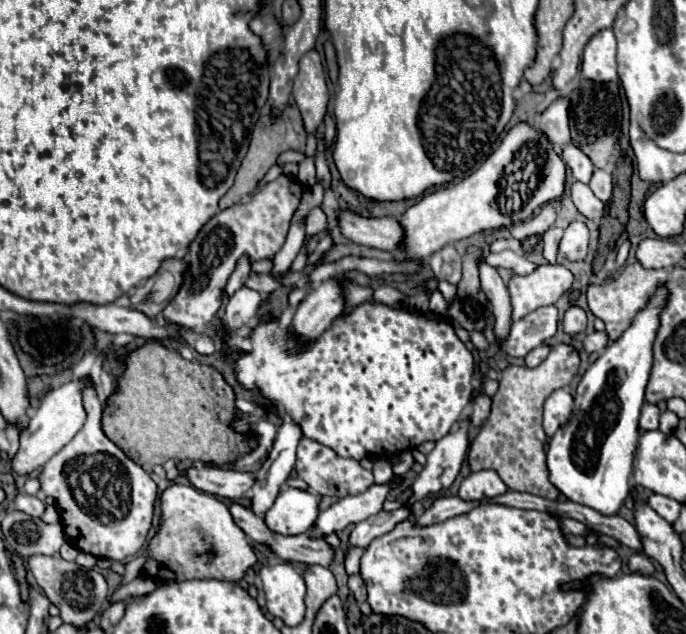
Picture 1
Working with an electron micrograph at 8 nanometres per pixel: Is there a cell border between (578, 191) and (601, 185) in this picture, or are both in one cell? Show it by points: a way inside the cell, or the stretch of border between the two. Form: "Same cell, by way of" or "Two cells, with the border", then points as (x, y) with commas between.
Two cells, with the border (589, 184), (590, 188), (592, 189), (592, 192), (594, 192), (594, 194), (603, 203), (606, 204)

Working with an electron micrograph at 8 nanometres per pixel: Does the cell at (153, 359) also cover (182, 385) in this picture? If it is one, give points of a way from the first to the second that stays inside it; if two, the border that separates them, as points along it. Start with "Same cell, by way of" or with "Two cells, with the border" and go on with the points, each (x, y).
Same cell, by way of (167, 388)

